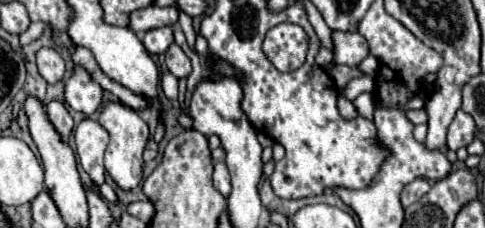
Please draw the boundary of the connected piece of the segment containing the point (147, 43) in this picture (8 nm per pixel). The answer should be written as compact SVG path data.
M172 25L158 27L158 29L150 29L150 31L146 31L146 35L142 39L146 51L152 53L152 55L164 53L170 47L172 41L174 41L174 27Z

